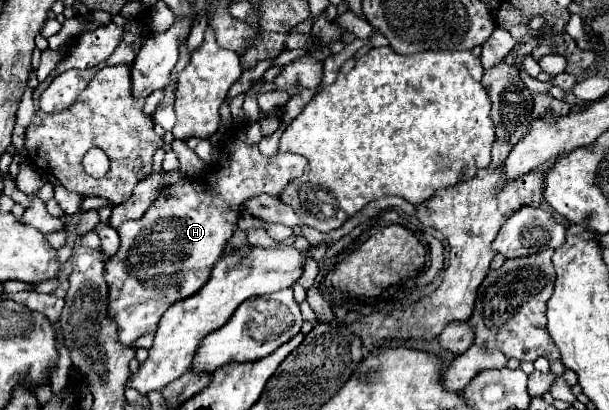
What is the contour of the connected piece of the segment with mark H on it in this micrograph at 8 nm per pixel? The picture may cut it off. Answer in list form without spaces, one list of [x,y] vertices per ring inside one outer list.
[[[246,123],[236,127],[236,131],[226,139],[220,151],[222,153],[214,169],[208,171],[202,179],[184,177],[170,187],[164,187],[138,221],[124,221],[122,225],[116,227],[116,231],[120,233],[120,249],[114,257],[106,261],[104,277],[110,289],[108,311],[112,311],[110,315],[118,323],[118,337],[124,345],[132,345],[138,337],[154,333],[162,313],[170,305],[188,299],[206,285],[214,263],[224,255],[224,247],[230,241],[234,229],[238,227],[238,217],[248,199],[262,193],[270,197],[280,197],[290,179],[300,177],[306,167],[306,159],[302,155],[292,153],[274,153],[272,157],[262,155],[258,145],[250,145],[246,141]]]

